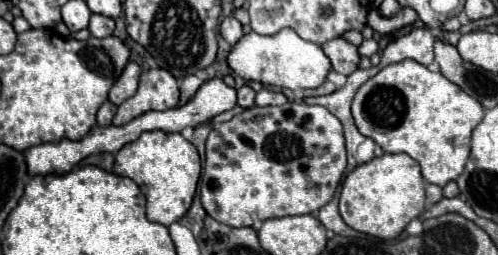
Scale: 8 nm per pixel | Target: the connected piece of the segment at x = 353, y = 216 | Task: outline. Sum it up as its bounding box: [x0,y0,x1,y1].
[339,153,425,239]

